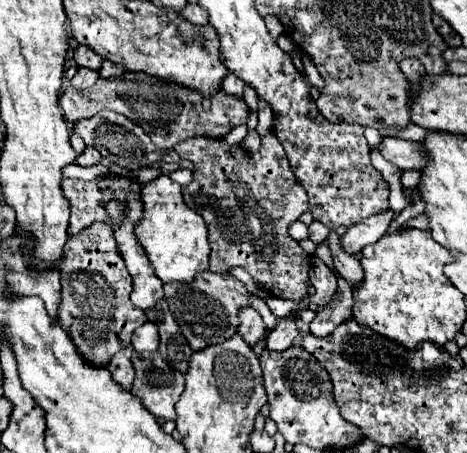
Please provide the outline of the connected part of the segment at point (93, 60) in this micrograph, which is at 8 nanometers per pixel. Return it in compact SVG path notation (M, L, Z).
M84 45L76 47L74 61L78 63L78 67L88 67L88 69L94 69L94 71L98 71L100 65L102 65L102 57L96 55L90 47L84 47Z

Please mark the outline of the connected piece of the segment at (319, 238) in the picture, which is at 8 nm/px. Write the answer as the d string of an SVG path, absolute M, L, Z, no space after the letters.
M312 221L312 225L308 229L310 229L310 239L314 243L322 243L328 237L328 233L330 233L330 229L324 223L320 223L320 221Z

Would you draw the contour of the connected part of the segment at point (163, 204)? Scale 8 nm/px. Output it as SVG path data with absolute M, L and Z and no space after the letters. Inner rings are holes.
M162 175L156 181L144 185L142 201L144 201L144 219L134 229L134 235L136 241L144 247L144 253L154 269L154 275L162 283L172 281L192 283L198 271L208 271L210 269L208 231L204 219L196 211L186 207L182 199L182 187L174 183L168 175Z

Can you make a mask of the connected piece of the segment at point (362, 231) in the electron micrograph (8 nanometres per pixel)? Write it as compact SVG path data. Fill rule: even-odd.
M392 211L374 215L364 219L362 223L356 223L348 229L346 235L340 237L340 247L348 253L348 255L358 255L366 245L376 243L388 229L392 219Z

